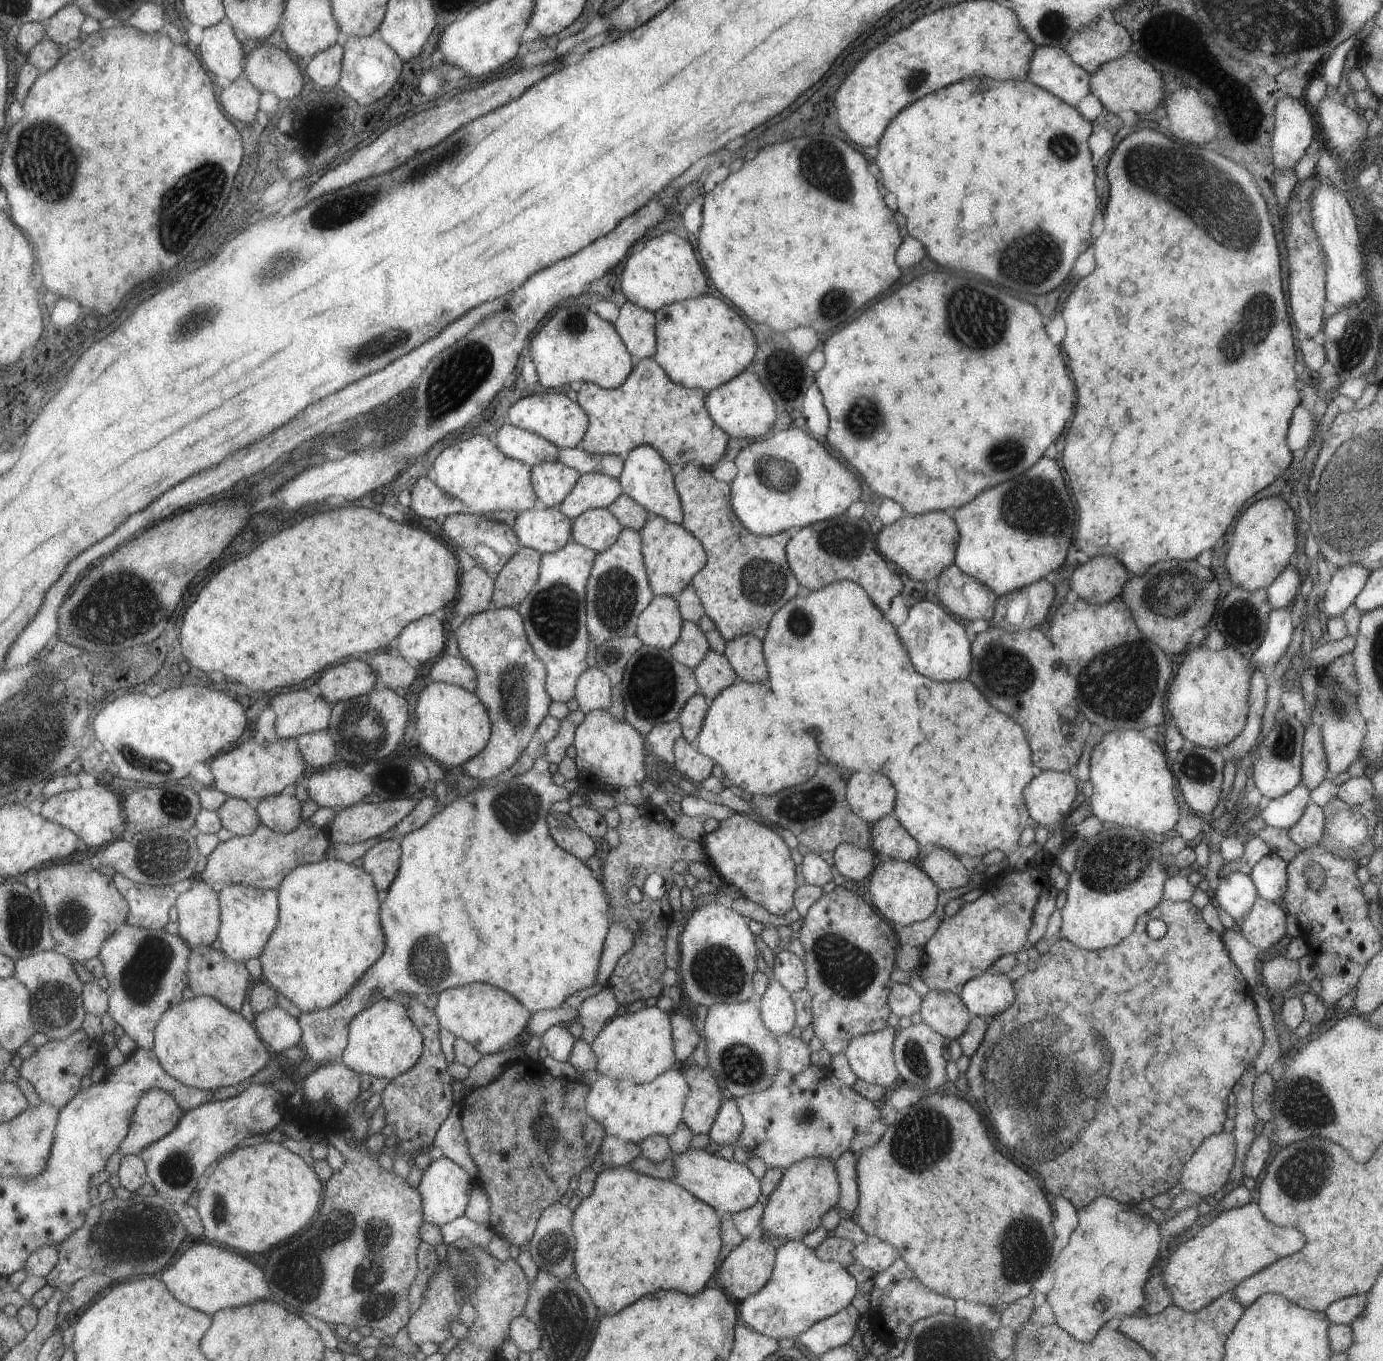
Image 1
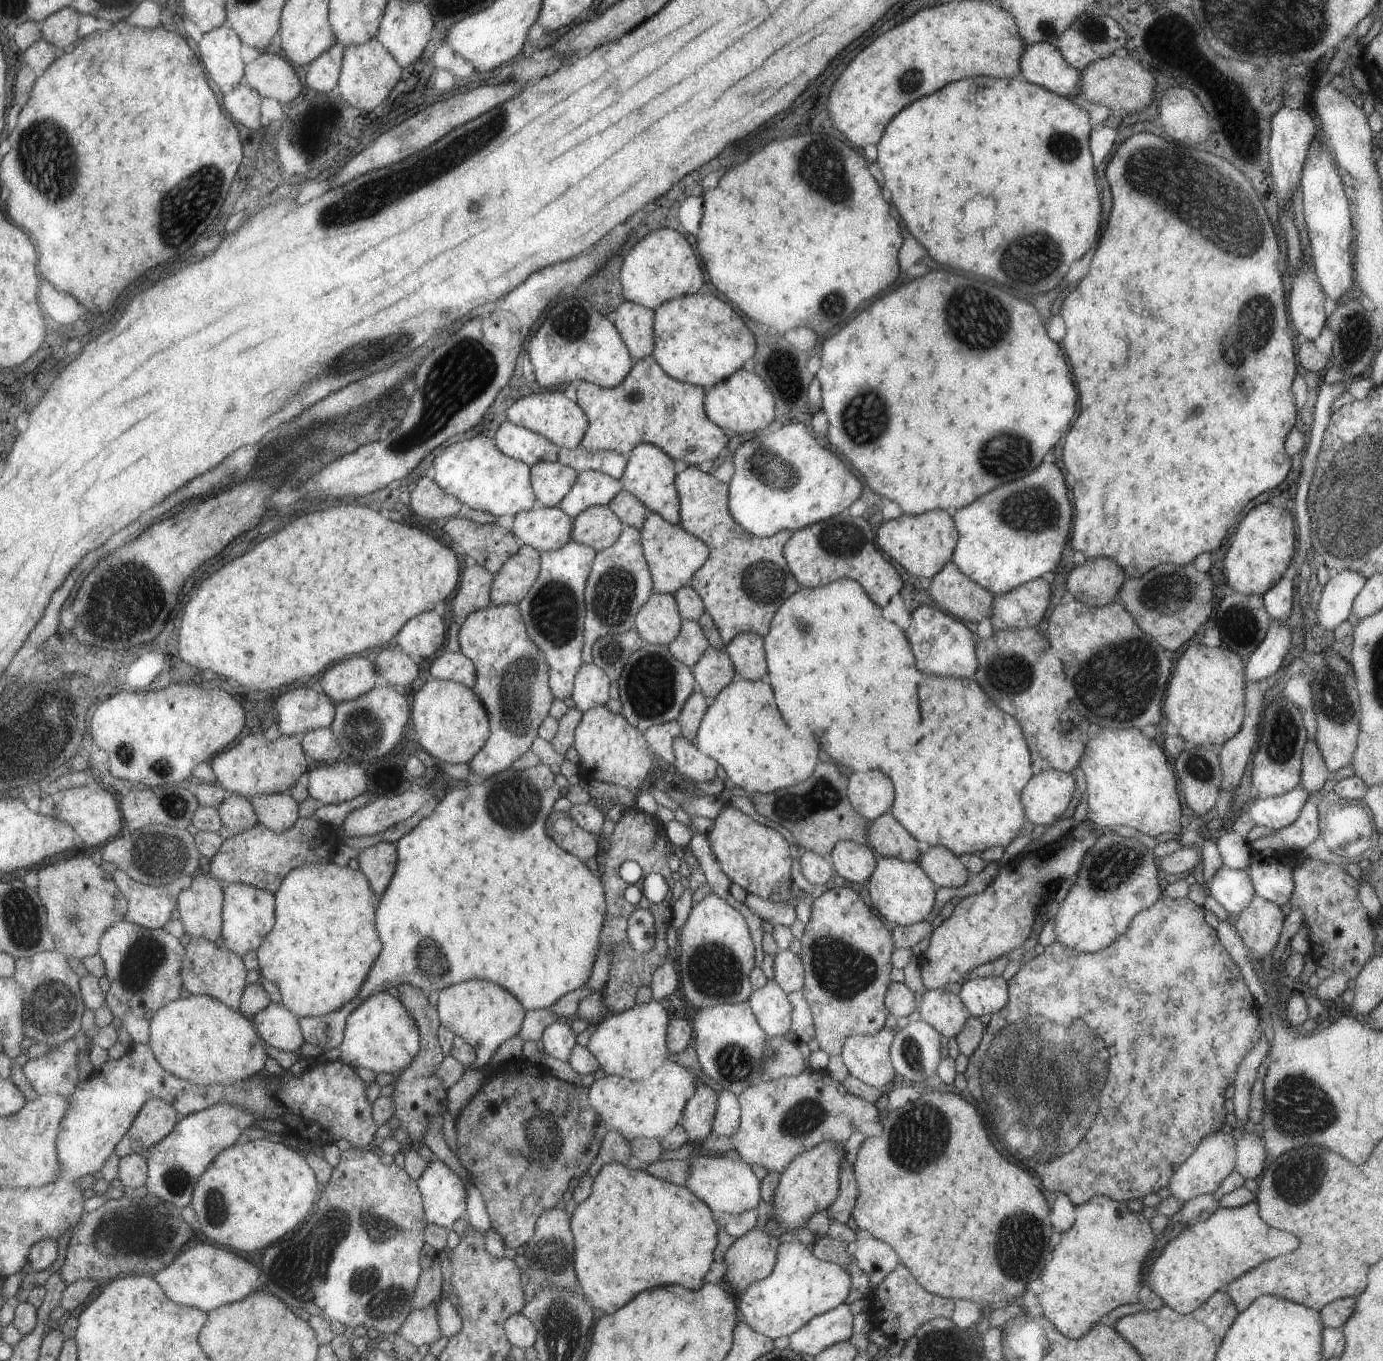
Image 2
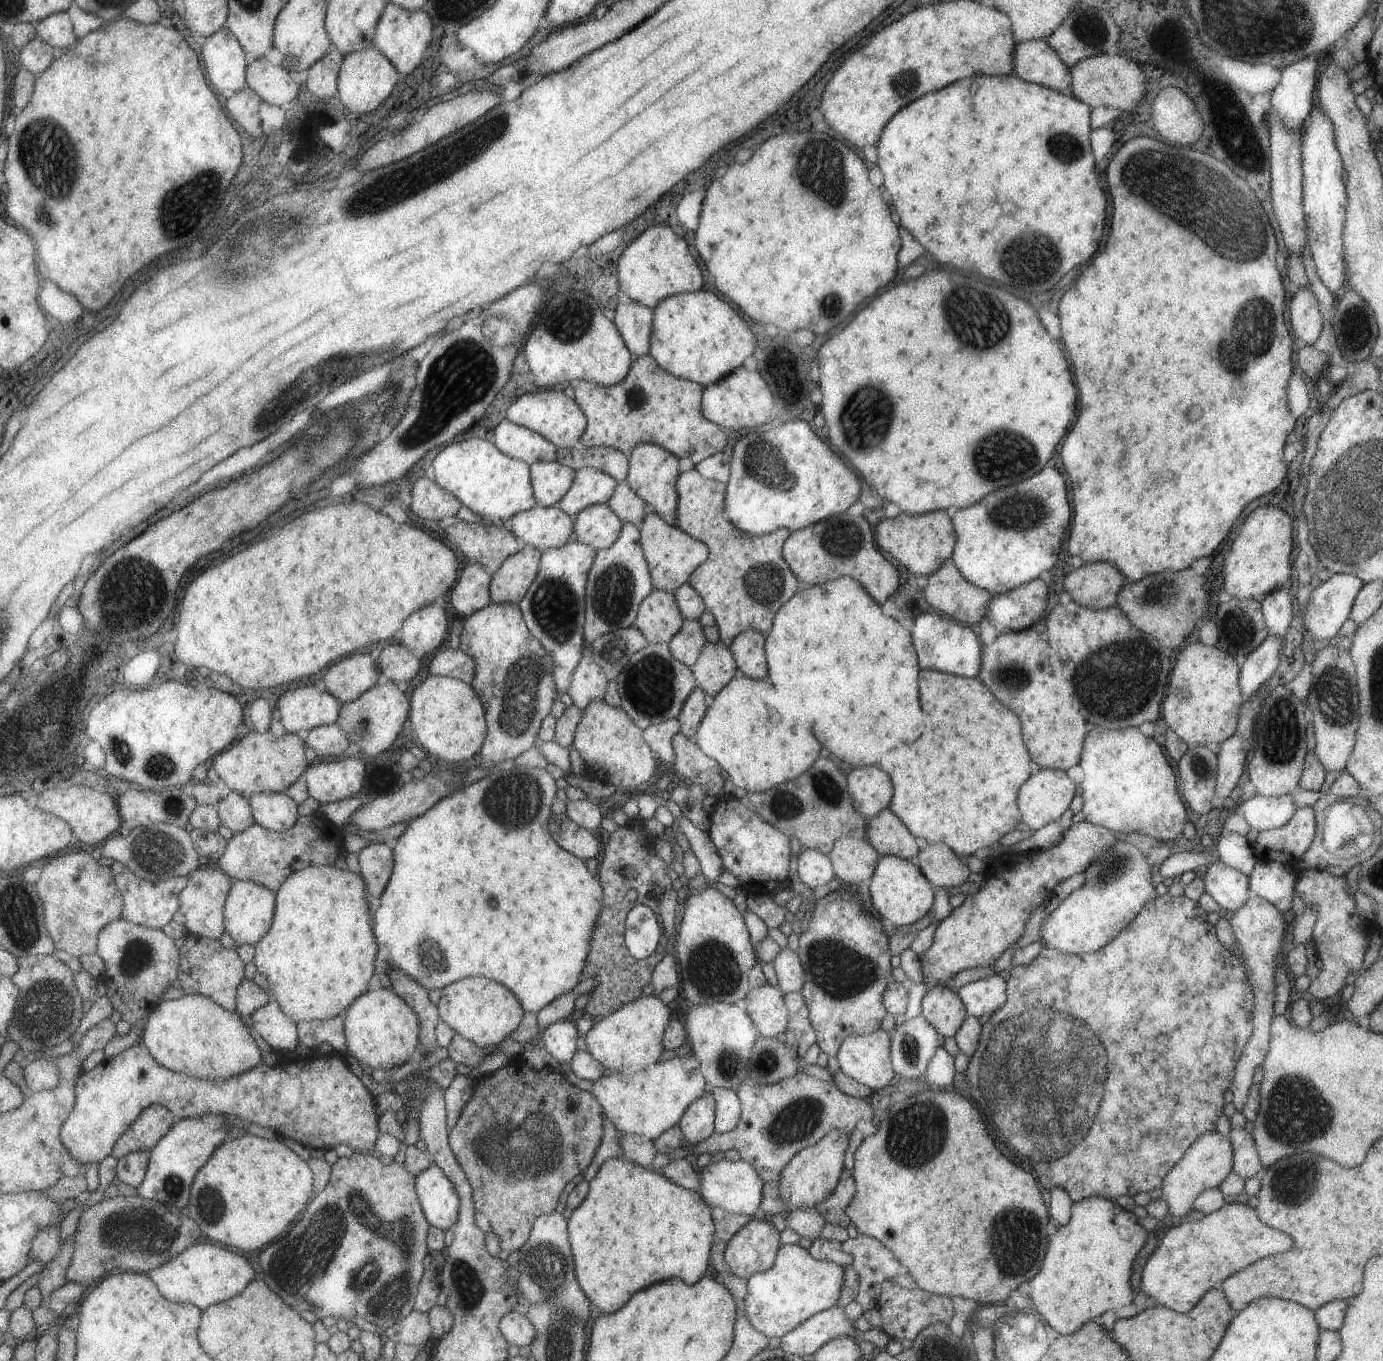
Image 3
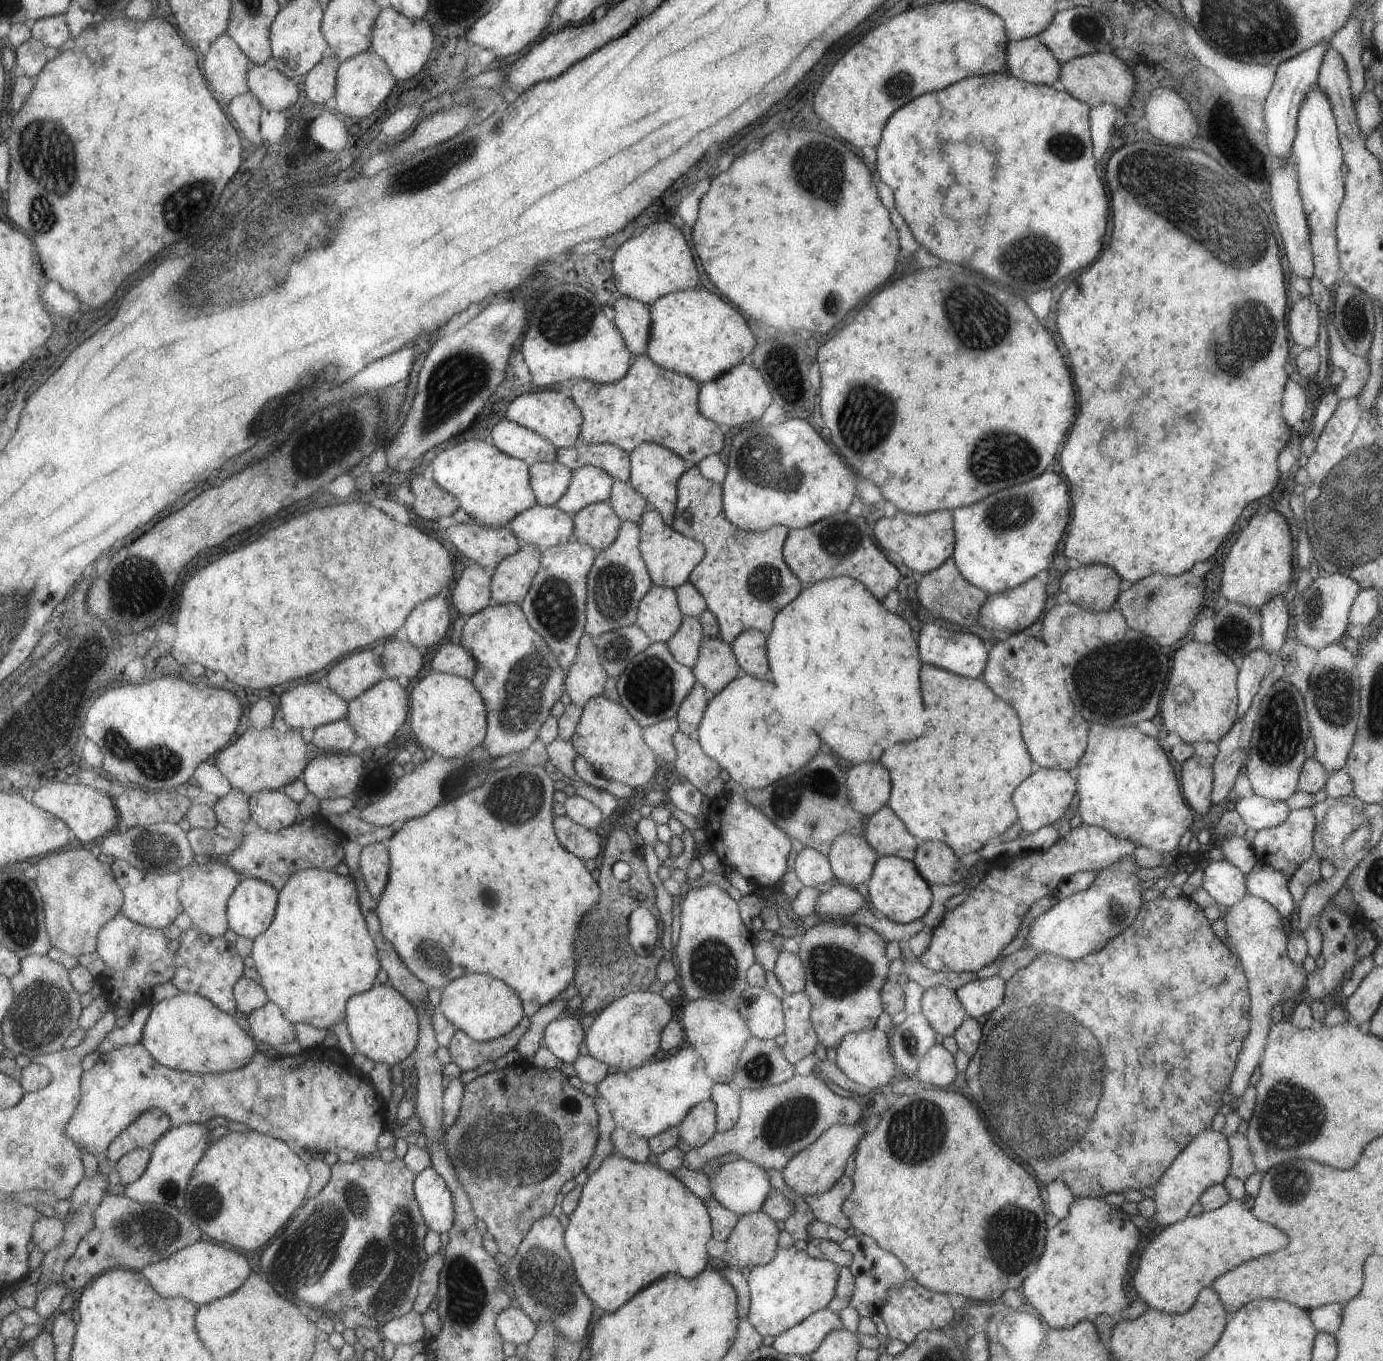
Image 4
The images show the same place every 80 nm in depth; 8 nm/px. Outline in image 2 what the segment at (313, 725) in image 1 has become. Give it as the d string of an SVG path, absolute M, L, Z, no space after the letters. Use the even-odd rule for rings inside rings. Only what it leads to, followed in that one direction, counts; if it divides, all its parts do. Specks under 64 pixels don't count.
M309 687L295 688L275 698L272 707L277 713L277 726L281 735L301 734L313 729L329 728L334 717L335 704L325 693L318 694Z

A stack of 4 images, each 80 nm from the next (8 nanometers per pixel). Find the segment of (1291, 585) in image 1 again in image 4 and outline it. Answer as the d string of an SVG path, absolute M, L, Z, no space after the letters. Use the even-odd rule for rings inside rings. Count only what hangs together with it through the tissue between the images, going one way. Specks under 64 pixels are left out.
M1275 596L1260 607L1261 648L1274 657L1290 631L1287 604L1283 596Z

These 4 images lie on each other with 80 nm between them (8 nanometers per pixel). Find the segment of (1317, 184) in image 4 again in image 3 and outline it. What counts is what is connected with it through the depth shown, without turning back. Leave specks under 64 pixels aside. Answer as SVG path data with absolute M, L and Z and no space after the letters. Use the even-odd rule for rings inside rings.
M1312 108L1302 126L1300 153L1302 158L1302 211L1306 222L1306 240L1317 276L1331 294L1346 287L1342 230L1346 215L1346 186L1341 179L1342 162L1334 145L1331 123L1322 111Z

